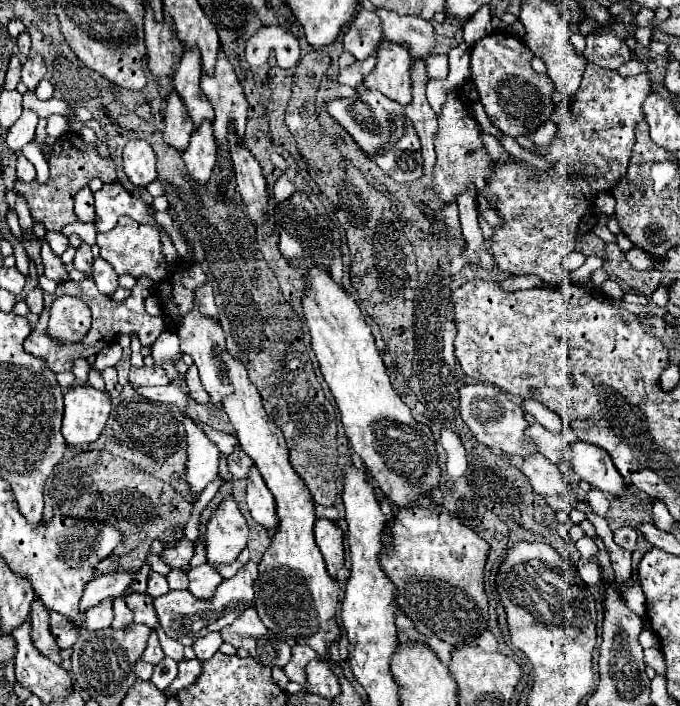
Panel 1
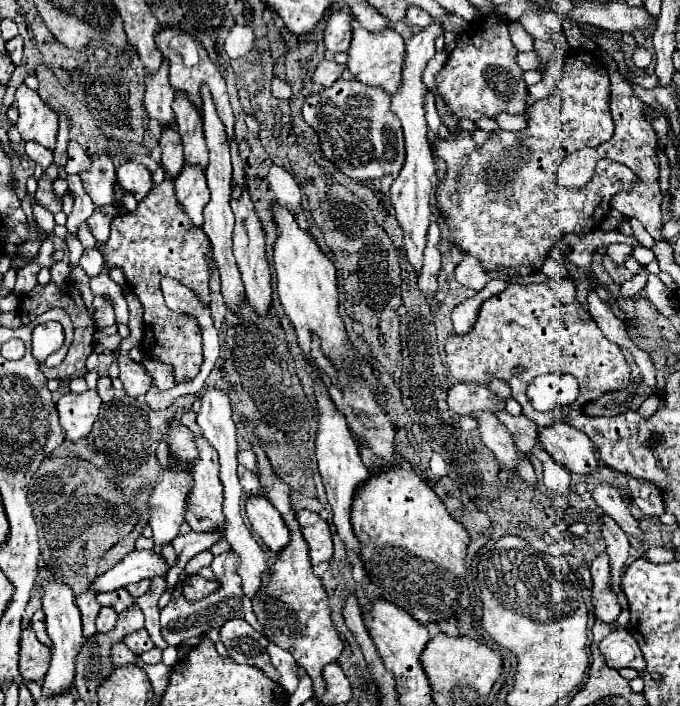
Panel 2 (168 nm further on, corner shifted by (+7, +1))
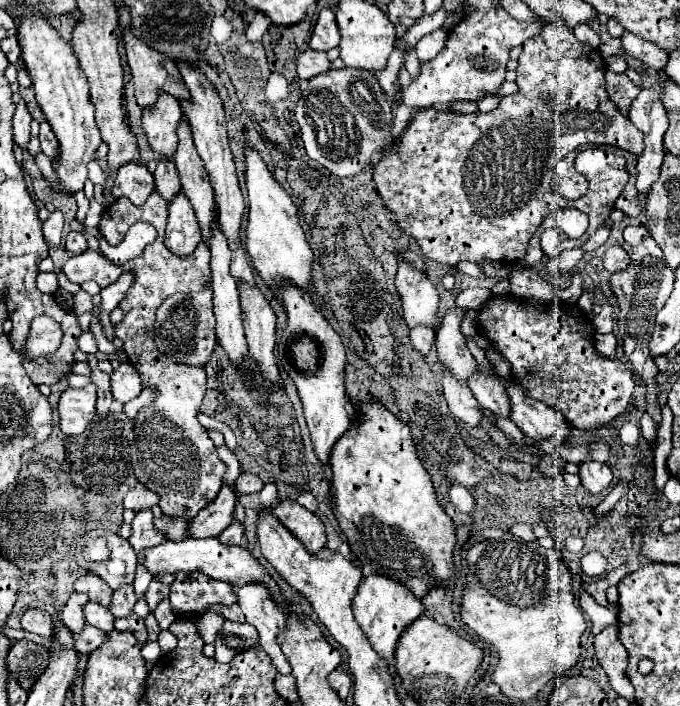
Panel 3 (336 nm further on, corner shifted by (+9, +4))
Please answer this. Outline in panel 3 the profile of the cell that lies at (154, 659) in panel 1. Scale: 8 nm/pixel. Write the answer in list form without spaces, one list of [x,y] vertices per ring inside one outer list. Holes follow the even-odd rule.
[[[130,614],[126,618],[116,618],[114,620],[114,628],[116,630],[122,630],[122,632],[124,630],[126,632],[132,632],[140,644],[146,642],[146,626],[144,626],[144,620],[138,618],[136,614]]]

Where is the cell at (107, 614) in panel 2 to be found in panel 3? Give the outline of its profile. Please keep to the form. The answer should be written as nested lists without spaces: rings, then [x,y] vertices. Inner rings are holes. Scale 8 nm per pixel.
[[[88,602],[84,606],[84,620],[86,620],[86,624],[92,624],[104,632],[114,630],[114,616],[108,612],[108,608],[104,608],[100,604]]]

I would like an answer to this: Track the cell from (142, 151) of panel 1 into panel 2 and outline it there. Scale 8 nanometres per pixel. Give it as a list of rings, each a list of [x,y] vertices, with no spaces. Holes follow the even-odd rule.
[[[126,161],[124,165],[120,165],[116,169],[116,177],[118,177],[118,183],[128,193],[132,193],[138,201],[142,201],[152,189],[152,173],[148,171],[146,165],[138,161]]]

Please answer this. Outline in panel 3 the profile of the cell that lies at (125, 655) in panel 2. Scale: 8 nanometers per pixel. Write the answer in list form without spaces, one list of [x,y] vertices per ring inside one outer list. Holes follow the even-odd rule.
[[[86,624],[80,634],[74,634],[74,648],[80,654],[94,652],[102,642],[106,640],[106,632],[100,632],[98,628]]]

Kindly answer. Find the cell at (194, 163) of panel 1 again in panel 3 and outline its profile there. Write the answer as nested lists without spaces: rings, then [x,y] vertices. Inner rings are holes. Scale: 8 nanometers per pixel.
[[[180,192],[168,208],[166,224],[166,248],[176,256],[192,256],[200,242],[200,228],[196,228],[196,216],[184,194]]]

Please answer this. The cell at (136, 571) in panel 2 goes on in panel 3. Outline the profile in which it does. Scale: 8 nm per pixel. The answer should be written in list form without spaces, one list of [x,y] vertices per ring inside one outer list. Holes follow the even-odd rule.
[[[188,538],[188,540],[182,540],[182,542],[162,542],[160,546],[156,548],[150,548],[146,554],[144,554],[144,564],[146,568],[156,576],[156,574],[164,574],[164,572],[178,572],[178,570],[202,570],[206,576],[212,576],[214,580],[222,580],[222,582],[228,582],[228,584],[236,584],[236,586],[244,586],[244,584],[250,584],[250,582],[258,582],[262,584],[268,594],[272,596],[272,600],[282,606],[286,610],[286,614],[292,614],[296,616],[298,612],[290,606],[290,602],[282,596],[278,584],[272,580],[272,576],[260,566],[260,562],[242,546],[226,546],[222,544],[218,538]]]

